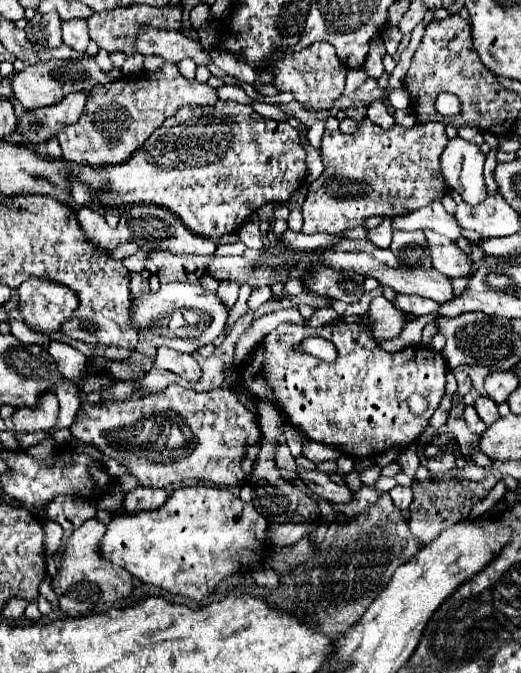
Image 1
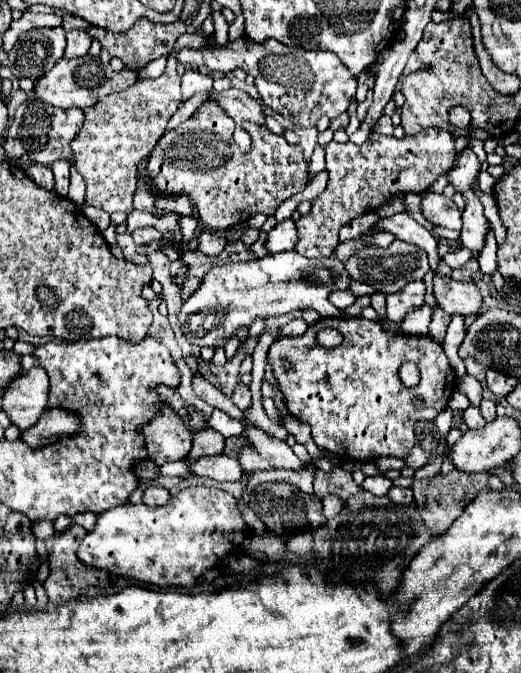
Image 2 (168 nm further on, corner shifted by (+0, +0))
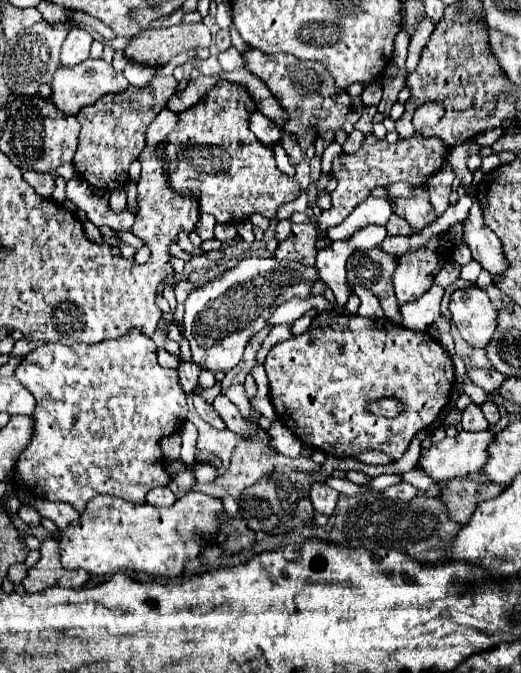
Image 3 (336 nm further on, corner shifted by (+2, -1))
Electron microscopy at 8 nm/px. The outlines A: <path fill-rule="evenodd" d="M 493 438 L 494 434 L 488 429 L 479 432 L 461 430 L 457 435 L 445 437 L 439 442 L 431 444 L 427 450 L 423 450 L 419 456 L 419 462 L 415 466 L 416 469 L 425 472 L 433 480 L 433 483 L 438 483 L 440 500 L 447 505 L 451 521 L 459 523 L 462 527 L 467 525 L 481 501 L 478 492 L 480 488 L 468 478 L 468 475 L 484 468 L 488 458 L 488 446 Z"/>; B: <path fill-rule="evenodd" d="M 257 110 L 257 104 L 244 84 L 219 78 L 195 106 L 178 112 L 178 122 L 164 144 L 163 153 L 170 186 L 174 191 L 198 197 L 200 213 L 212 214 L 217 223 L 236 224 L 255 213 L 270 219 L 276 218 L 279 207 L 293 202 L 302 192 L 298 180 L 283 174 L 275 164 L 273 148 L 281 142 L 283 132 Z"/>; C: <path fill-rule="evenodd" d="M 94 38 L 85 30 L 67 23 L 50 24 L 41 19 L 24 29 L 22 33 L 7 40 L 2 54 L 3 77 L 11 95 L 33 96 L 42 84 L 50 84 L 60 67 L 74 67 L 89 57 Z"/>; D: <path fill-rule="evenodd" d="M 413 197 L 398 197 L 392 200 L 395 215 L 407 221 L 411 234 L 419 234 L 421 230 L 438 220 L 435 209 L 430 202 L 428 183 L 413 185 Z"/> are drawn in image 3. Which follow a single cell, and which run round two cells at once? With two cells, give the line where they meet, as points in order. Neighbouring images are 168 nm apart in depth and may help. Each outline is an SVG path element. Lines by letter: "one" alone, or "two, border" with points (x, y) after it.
A: two, border (467, 477), (460, 476), (437, 482)
B: two, border (256, 111), (254, 110), (247, 118), (249, 128), (257, 139), (272, 149)
C: two, border (73, 26), (66, 33), (60, 46), (60, 66)
D: one

